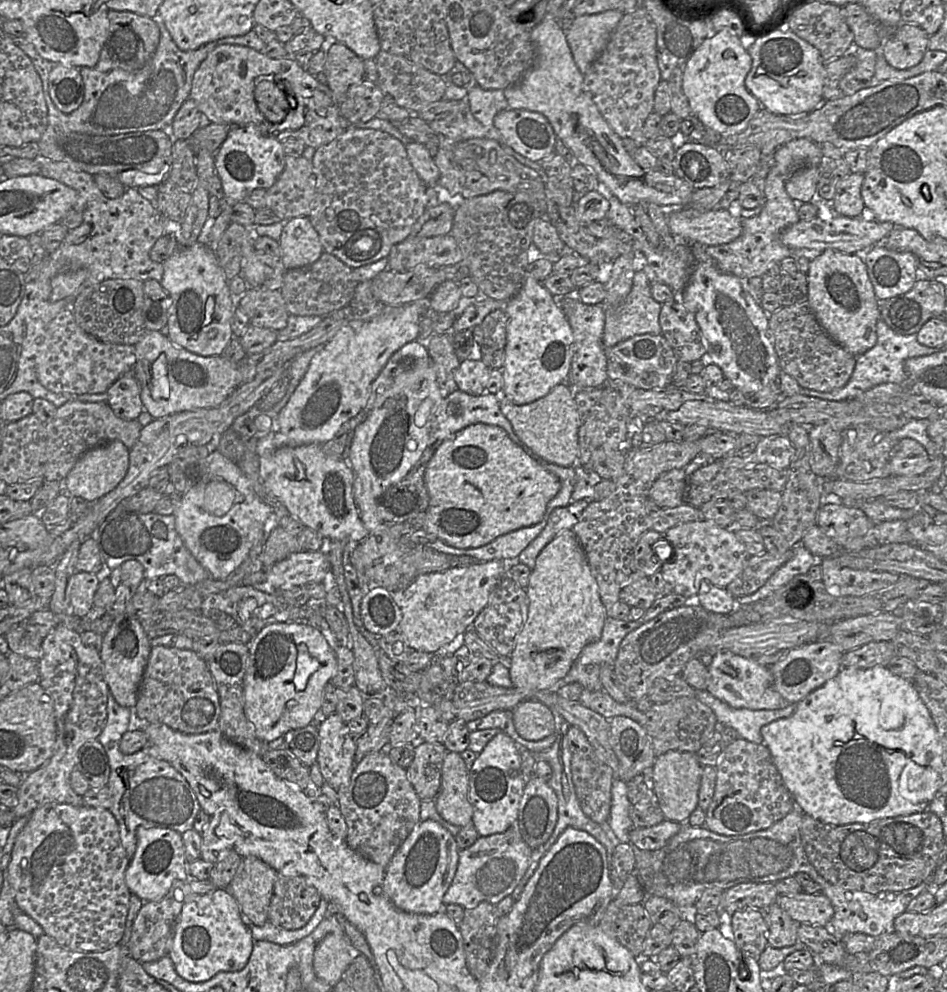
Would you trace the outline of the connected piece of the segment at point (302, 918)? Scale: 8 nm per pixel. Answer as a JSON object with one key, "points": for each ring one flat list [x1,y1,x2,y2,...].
{"points":[[277,874,268,921,285,930,301,929,317,910,321,898,317,889,304,877]]}

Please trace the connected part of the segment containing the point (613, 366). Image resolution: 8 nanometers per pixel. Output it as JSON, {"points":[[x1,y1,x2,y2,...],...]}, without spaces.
{"points":[[662,334,635,335,611,348,606,348,609,380,624,383,644,390,662,390,672,384,678,357]]}

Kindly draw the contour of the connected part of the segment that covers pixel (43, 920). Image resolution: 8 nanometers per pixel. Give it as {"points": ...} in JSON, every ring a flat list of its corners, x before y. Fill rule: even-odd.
{"points":[[46,803,36,808,29,816,27,824,18,834,12,850,11,860,7,872,9,882,14,890,14,901,17,906,33,918,44,930,44,934,54,938,59,945,71,950,82,952,105,951,119,944,125,930,126,917,129,908,131,892,125,884,124,874,130,862,120,840,116,819,108,809,92,808,88,806,75,807,65,803]]}

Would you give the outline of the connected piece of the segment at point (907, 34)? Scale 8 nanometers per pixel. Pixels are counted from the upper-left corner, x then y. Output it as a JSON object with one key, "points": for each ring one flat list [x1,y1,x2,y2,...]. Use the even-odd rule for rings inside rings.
{"points":[[902,23,883,47,890,66,906,70,918,65,928,50,930,36,917,25]]}

